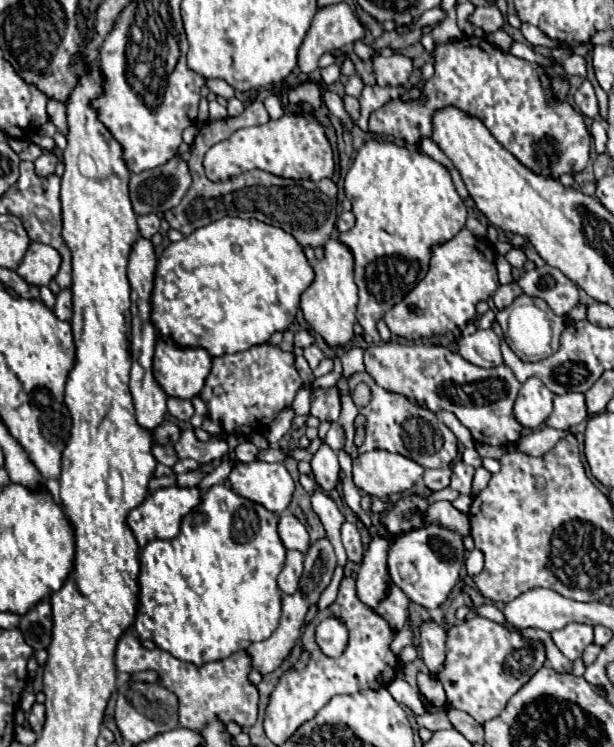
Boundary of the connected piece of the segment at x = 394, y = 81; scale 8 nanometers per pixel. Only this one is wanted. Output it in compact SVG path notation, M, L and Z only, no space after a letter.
M393 53L391 57L373 57L373 71L379 85L409 87L409 77L413 73L413 61L407 55Z

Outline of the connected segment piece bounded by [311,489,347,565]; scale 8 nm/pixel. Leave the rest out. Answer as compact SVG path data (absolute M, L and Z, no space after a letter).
M313 491L311 495L311 505L313 505L313 511L319 515L325 531L327 531L327 539L333 543L335 547L335 555L339 559L339 565L345 565L347 561L347 555L345 555L345 549L341 545L341 539L339 539L339 527L341 523L345 521L345 517L341 515L341 511L337 509L337 505L321 491Z

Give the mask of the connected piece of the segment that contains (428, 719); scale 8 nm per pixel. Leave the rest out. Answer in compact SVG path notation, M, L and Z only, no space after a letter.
M425 713L423 717L419 717L419 721L429 731L441 731L441 729L451 729L453 727L445 713Z

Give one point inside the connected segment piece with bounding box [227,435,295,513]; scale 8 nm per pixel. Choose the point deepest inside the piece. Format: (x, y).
(269, 484)

